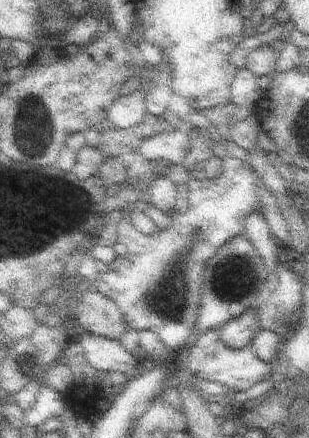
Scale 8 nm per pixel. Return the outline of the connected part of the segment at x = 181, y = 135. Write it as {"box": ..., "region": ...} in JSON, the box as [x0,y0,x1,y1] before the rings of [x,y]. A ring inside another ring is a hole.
{"box":[136,128,190,166],"region":[[[186,128],[146,138],[136,150],[136,154],[148,162],[168,160],[172,166],[176,164],[182,166],[186,162],[188,152],[190,152],[190,138],[186,134]]]}

